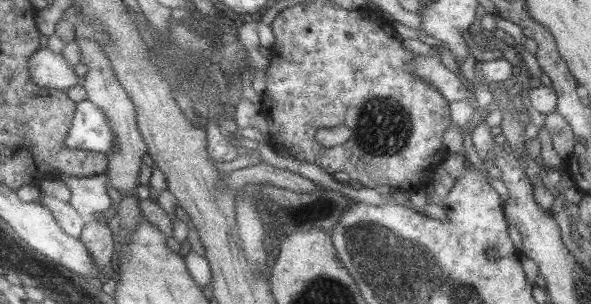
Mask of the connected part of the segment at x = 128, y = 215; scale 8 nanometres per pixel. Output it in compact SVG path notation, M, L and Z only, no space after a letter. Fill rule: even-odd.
M73 38L74 43L78 46L80 53L80 61L86 66L86 73L83 75L81 86L87 93L87 99L95 103L100 111L103 111L112 135L114 135L115 144L107 157L107 169L105 175L108 178L109 185L122 193L122 200L117 205L117 216L122 236L129 232L137 222L137 219L142 216L142 205L136 200L136 185L140 184L137 180L138 172L142 163L142 157L147 153L147 147L140 136L136 126L136 115L133 103L130 101L128 94L124 88L117 82L116 76L112 71L112 67L108 65L108 59L104 57L104 51L100 49L100 44L89 39Z

